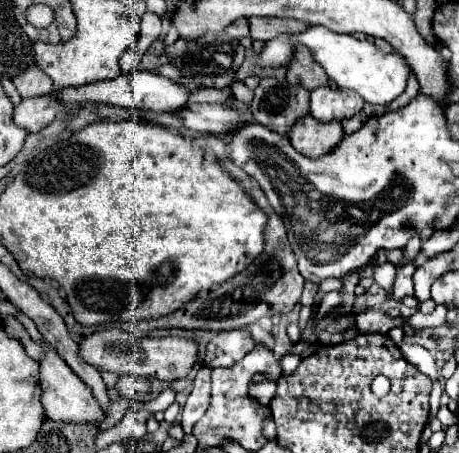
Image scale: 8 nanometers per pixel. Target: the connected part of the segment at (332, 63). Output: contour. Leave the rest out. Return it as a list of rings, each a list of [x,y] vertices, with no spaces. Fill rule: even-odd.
[[[315,25],[301,35],[283,35],[283,41],[267,41],[257,63],[261,67],[279,67],[279,65],[285,67],[291,61],[291,55],[293,55],[291,49],[295,43],[303,43],[311,49],[315,61],[327,71],[327,75],[335,81],[337,87],[359,93],[367,103],[387,105],[405,91],[409,67],[403,63],[403,59],[395,51],[385,53],[369,41],[359,41],[353,35],[345,35],[345,33],[333,33],[321,25]]]

